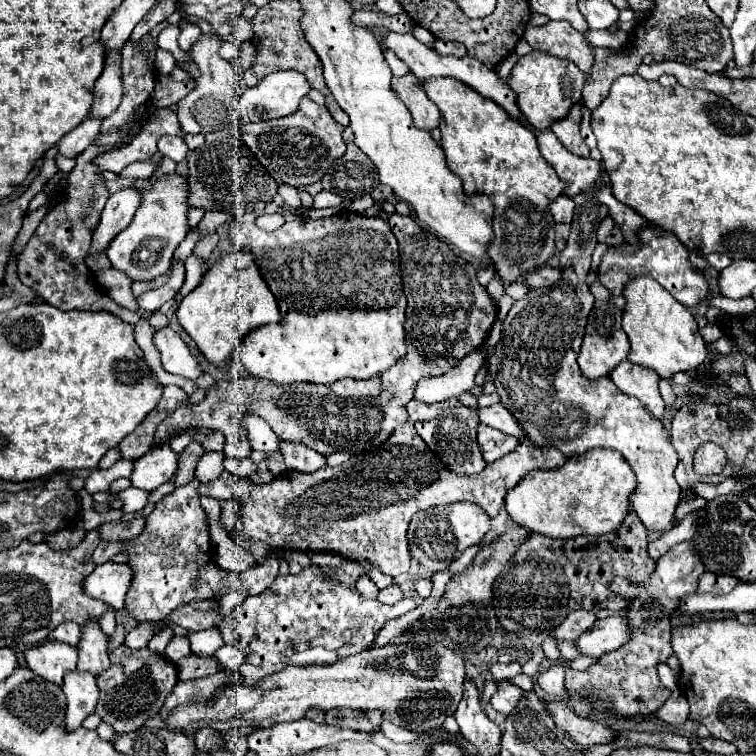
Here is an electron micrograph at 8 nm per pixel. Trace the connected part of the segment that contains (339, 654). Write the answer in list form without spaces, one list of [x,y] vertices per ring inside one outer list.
[[[308,568],[298,576],[278,576],[266,592],[248,596],[236,606],[228,620],[224,620],[220,632],[226,644],[242,652],[244,662],[238,674],[244,678],[244,684],[254,686],[258,680],[286,666],[334,664],[346,656],[360,654],[374,646],[380,628],[388,620],[400,618],[414,608],[416,604],[412,598],[402,598],[394,606],[362,598],[356,588],[326,582],[316,568]]]

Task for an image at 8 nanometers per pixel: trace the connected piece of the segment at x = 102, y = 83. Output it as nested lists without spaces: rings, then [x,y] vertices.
[[[120,50],[106,54],[106,64],[100,78],[94,84],[94,104],[92,116],[106,118],[112,114],[122,100],[122,70],[120,70]]]

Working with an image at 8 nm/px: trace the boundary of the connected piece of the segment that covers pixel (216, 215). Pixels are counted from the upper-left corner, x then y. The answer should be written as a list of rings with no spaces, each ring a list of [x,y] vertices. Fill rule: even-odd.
[[[206,212],[198,224],[200,236],[204,236],[206,232],[214,232],[220,224],[224,224],[228,220],[230,220],[230,214],[226,214],[226,212]]]

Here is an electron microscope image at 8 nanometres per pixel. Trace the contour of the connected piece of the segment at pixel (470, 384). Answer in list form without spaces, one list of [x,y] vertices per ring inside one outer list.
[[[480,346],[480,350],[466,354],[466,358],[446,374],[434,376],[434,378],[422,378],[414,390],[414,400],[436,404],[450,398],[458,398],[462,392],[472,390],[476,386],[474,376],[482,368],[486,352],[488,352],[488,346]]]

